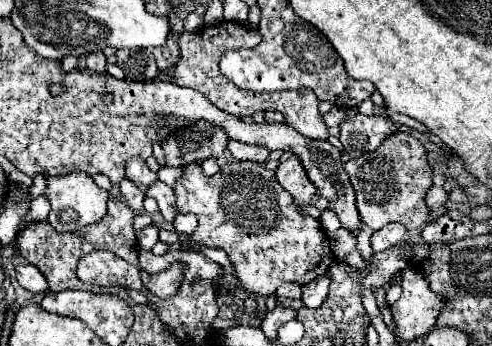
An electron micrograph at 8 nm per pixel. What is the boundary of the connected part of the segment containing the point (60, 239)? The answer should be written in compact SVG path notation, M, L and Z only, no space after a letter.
M111 197L109 207L107 207L107 217L101 223L83 227L77 232L77 235L76 232L74 234L57 233L47 221L29 223L17 233L17 247L19 247L19 253L45 275L51 291L89 290L89 286L81 283L81 279L75 273L77 261L83 255L97 251L97 249L111 249L115 255L119 255L127 261L137 261L137 237L135 237L135 229L133 229L133 219L135 219L135 213L119 197Z

